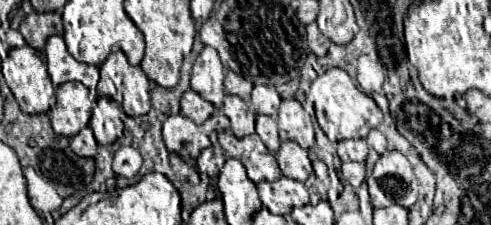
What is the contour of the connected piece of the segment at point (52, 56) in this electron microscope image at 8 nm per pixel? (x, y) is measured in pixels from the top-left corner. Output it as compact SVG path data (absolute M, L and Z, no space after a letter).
M52 35L46 43L46 63L48 63L48 73L52 77L52 83L58 87L66 81L80 81L88 89L96 91L96 83L100 79L100 71L94 65L86 65L76 61L68 49L62 37Z

